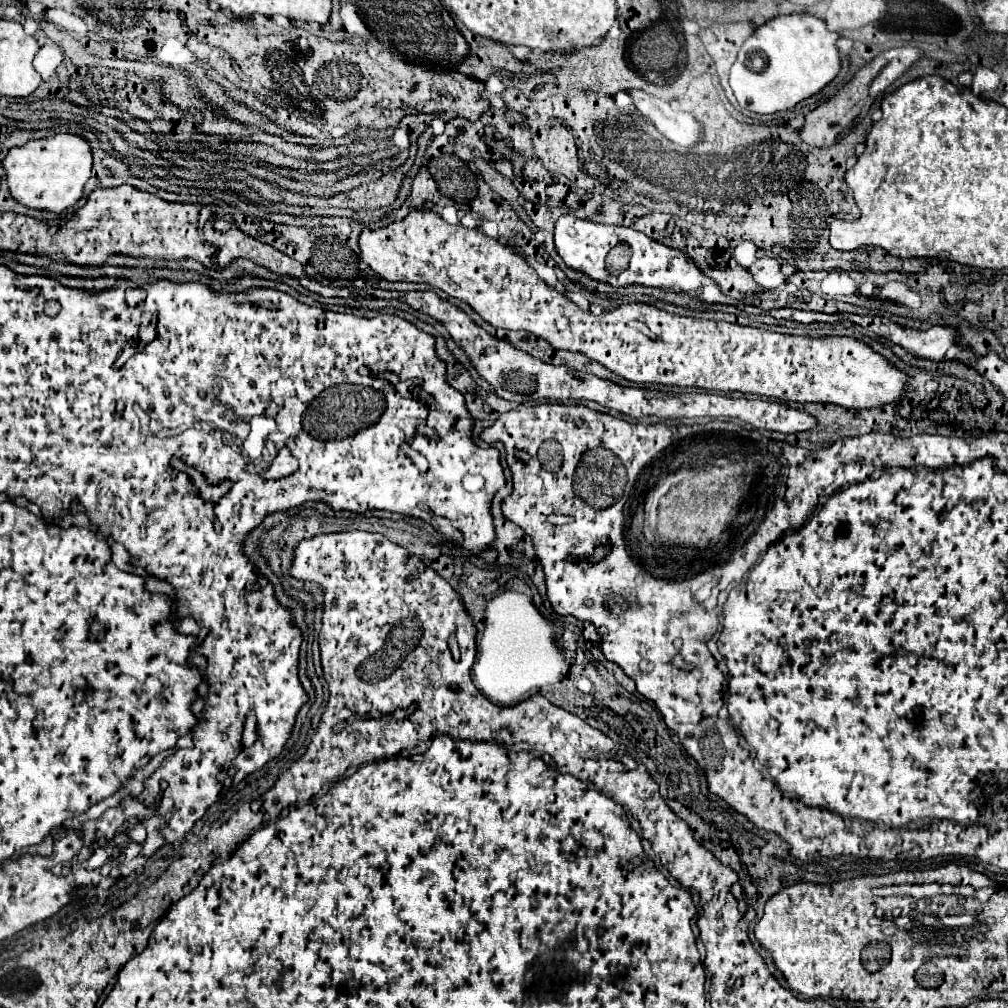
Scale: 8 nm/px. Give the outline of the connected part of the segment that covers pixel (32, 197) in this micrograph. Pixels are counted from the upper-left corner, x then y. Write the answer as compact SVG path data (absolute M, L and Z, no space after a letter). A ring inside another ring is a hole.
M57 132L53 136L29 140L23 146L11 148L3 160L3 168L7 172L9 190L15 200L29 208L51 210L59 214L83 198L83 188L91 178L93 152L81 134Z

